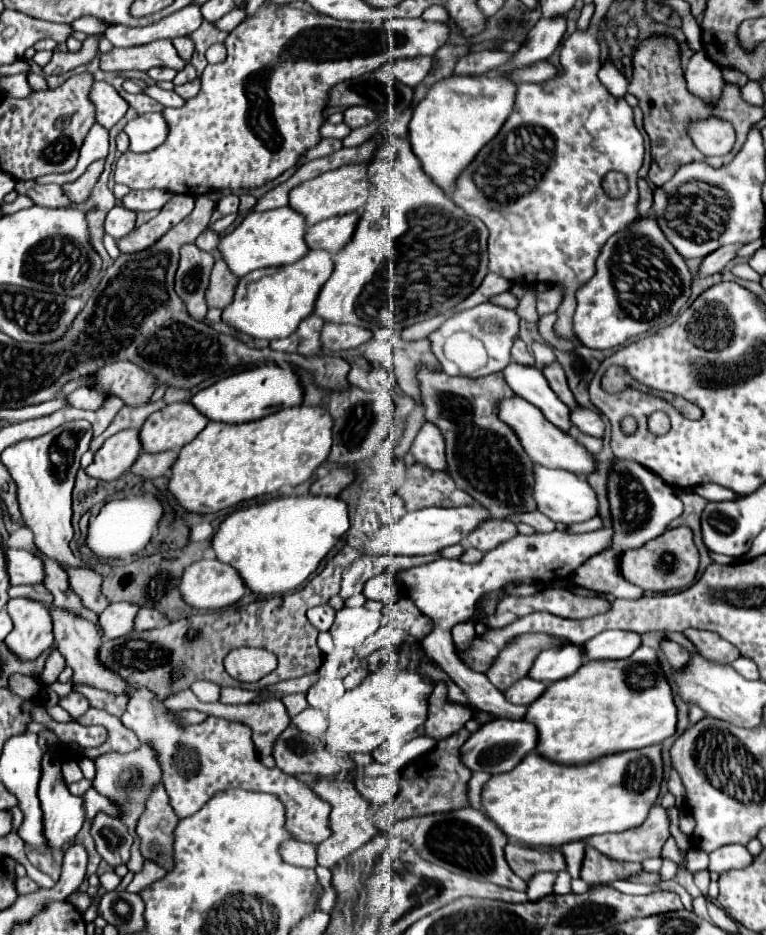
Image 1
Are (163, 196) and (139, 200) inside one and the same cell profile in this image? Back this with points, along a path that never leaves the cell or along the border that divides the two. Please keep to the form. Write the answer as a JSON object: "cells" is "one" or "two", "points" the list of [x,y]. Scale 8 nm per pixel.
{"cells":"one","points":[[149,203]]}

